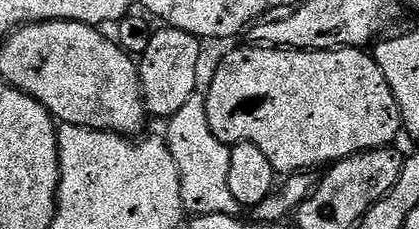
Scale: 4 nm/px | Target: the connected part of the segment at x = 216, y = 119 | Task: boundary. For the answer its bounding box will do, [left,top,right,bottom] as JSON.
[204,45,402,173]

